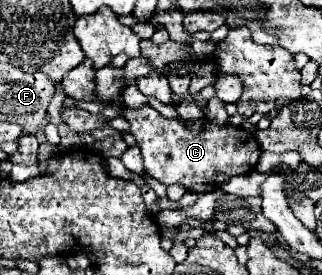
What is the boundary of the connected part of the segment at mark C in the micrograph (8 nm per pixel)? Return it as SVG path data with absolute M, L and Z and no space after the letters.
M148 104L140 108L122 108L120 116L130 124L130 134L142 148L144 170L166 186L182 184L190 192L212 192L228 178L252 172L260 158L256 136L232 124L216 124L208 118L194 122L164 118Z

